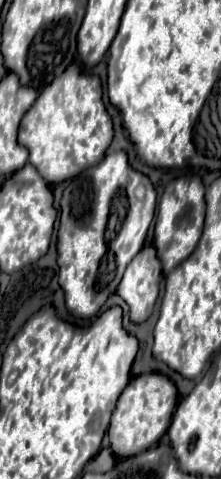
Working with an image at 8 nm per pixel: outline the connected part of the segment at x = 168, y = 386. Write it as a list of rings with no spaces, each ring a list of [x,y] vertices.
[[[142,373],[134,377],[128,387],[122,391],[116,409],[112,413],[108,437],[112,451],[120,457],[128,457],[134,453],[140,453],[152,445],[158,443],[158,439],[164,435],[164,431],[170,425],[174,407],[178,403],[178,391],[174,383],[162,375],[162,373]]]

